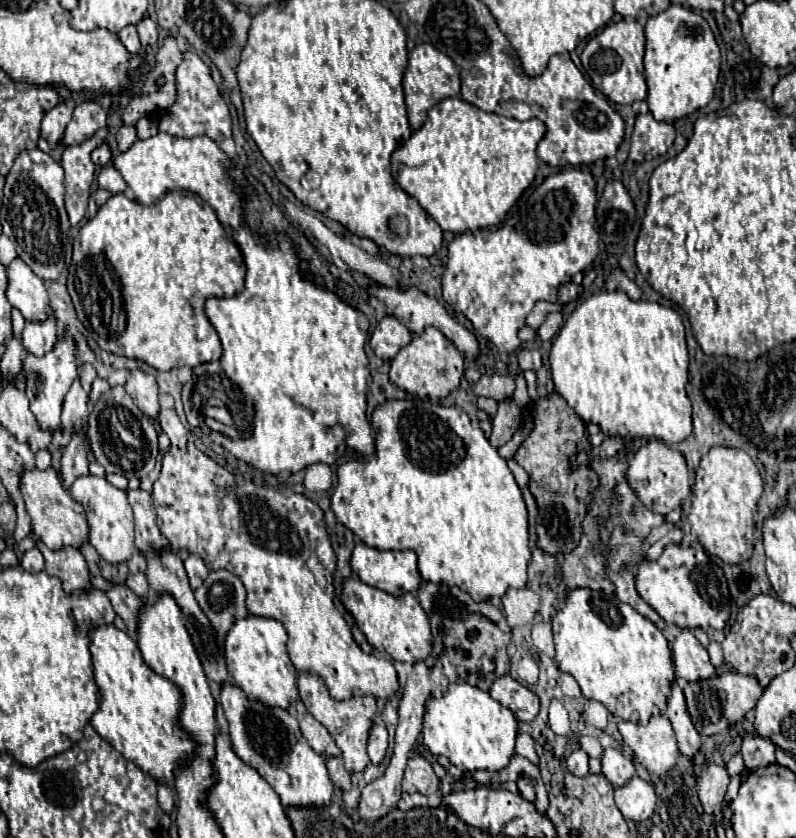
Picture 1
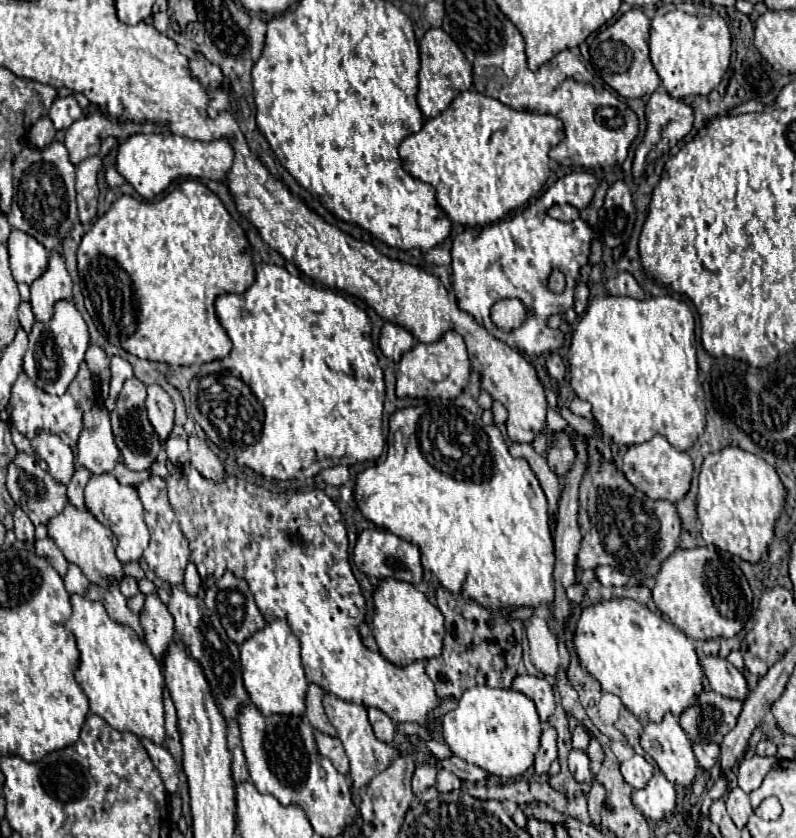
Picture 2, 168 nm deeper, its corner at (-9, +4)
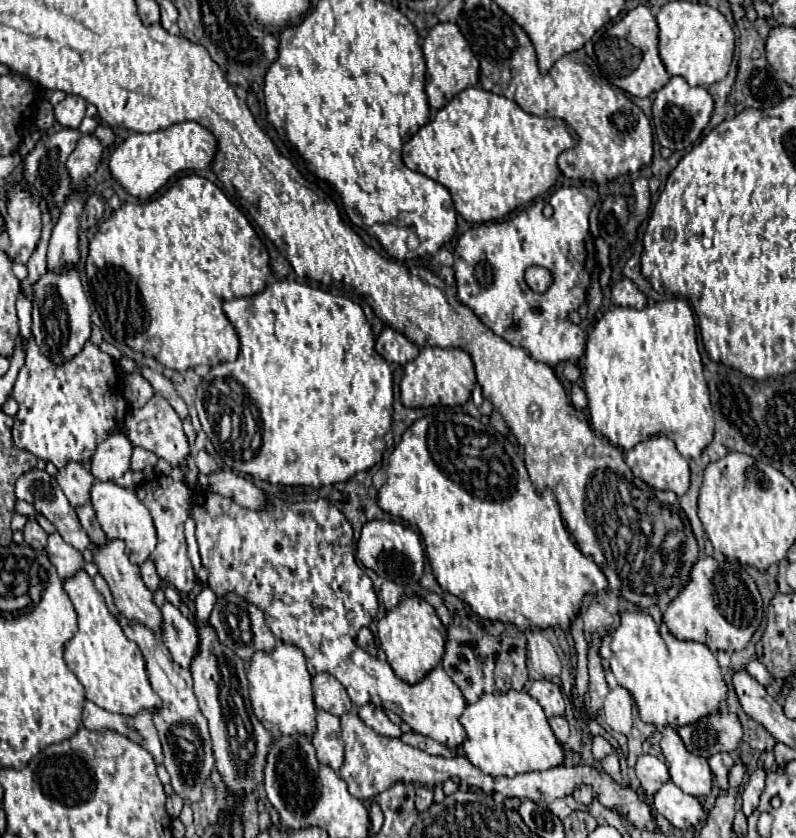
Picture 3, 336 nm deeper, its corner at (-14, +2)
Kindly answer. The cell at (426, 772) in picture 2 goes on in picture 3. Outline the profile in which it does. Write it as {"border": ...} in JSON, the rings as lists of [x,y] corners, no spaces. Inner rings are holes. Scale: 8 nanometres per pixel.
{"border":[[[417,785],[415,793],[417,793],[417,801],[415,801],[417,811],[429,809],[429,805],[433,803],[433,789],[431,789],[431,787],[427,787],[427,785]]]}

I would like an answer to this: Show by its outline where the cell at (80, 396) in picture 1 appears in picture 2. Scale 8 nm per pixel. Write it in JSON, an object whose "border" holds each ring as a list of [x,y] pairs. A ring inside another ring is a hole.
{"border":[[[92,407],[84,415],[84,431],[78,439],[78,463],[92,475],[110,473],[120,459],[118,445],[114,443],[110,413],[106,407]]]}

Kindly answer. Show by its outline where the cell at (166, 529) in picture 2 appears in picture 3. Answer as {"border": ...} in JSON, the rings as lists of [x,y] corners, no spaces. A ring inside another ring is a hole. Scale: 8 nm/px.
{"border":[[[159,475],[157,479],[151,479],[151,481],[143,483],[137,489],[137,495],[141,497],[141,501],[151,511],[151,517],[153,517],[153,523],[155,523],[155,529],[157,529],[157,547],[149,557],[155,563],[157,575],[163,581],[175,585],[177,591],[191,593],[197,577],[195,577],[191,561],[187,557],[187,543],[185,543],[185,533],[183,533],[183,525],[185,525],[185,521],[189,517],[187,485],[183,481],[173,481],[171,477]]]}

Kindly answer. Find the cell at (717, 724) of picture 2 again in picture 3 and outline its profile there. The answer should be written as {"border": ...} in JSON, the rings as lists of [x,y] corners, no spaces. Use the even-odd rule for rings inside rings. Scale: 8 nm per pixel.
{"border":[[[731,711],[711,713],[697,723],[677,729],[687,749],[699,757],[711,757],[715,753],[733,753],[743,737],[741,721]]]}

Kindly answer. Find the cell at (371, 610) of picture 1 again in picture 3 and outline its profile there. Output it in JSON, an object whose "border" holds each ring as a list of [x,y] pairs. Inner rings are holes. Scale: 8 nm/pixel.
{"border":[[[407,595],[399,605],[377,623],[381,649],[387,655],[391,669],[407,683],[423,679],[443,657],[445,649],[445,625],[439,621],[435,607],[429,605],[421,595]]]}

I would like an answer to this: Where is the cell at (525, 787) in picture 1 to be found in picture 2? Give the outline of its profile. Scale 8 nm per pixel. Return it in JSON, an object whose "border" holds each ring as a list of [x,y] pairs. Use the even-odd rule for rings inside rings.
{"border":[[[546,727],[542,731],[542,739],[540,739],[540,749],[536,755],[536,763],[534,763],[534,771],[538,775],[548,773],[550,763],[558,757],[558,733],[554,727]]]}

